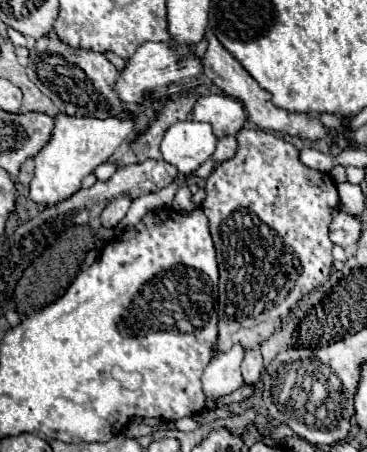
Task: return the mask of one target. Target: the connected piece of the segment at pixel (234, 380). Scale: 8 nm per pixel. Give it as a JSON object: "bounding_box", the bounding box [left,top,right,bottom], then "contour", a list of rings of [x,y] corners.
{"bounding_box":[202,344,246,400],"contour":[[[234,344],[228,352],[216,354],[212,362],[206,366],[202,384],[210,400],[234,392],[244,382],[242,372],[240,372],[244,352],[246,350],[240,344]]]}

